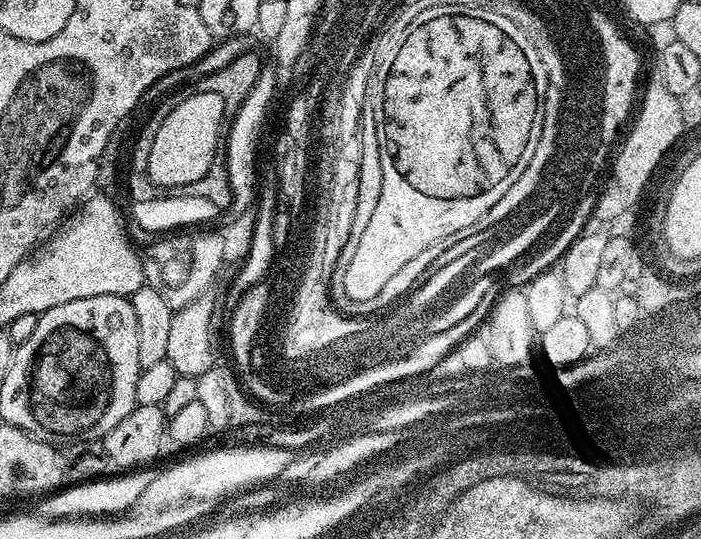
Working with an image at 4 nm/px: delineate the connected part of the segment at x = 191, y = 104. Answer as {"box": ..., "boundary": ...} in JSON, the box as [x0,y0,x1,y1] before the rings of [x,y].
{"box":[148,92,226,190],"boundary":[[[189,92],[185,100],[169,107],[158,126],[158,134],[154,134],[154,146],[150,146],[148,176],[160,190],[184,190],[196,184],[210,170],[210,162],[218,150],[216,143],[222,140],[220,123],[226,120],[222,98],[218,94]]]}

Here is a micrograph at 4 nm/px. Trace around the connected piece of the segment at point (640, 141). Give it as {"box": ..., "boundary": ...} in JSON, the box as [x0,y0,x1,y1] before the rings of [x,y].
{"box":[585,75,685,235],"boundary":[[[659,75],[652,76],[645,92],[643,89],[640,100],[642,104],[640,106],[639,103],[635,118],[629,127],[631,130],[622,148],[618,148],[613,157],[610,166],[612,175],[605,177],[602,189],[597,195],[594,213],[585,225],[587,235],[598,233],[604,226],[611,227],[619,215],[633,211],[639,200],[641,203],[658,162],[681,139],[685,131],[679,97],[670,94]]]}

